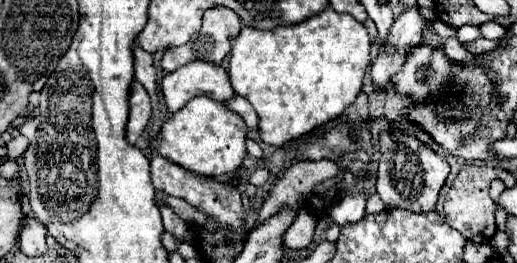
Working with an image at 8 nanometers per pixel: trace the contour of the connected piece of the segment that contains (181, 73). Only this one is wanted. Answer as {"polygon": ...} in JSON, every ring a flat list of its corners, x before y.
{"polygon":[[201,60,167,74,161,80,161,90,169,112,181,110,195,96,207,96,217,102,225,102,235,96,227,78,227,70]]}

